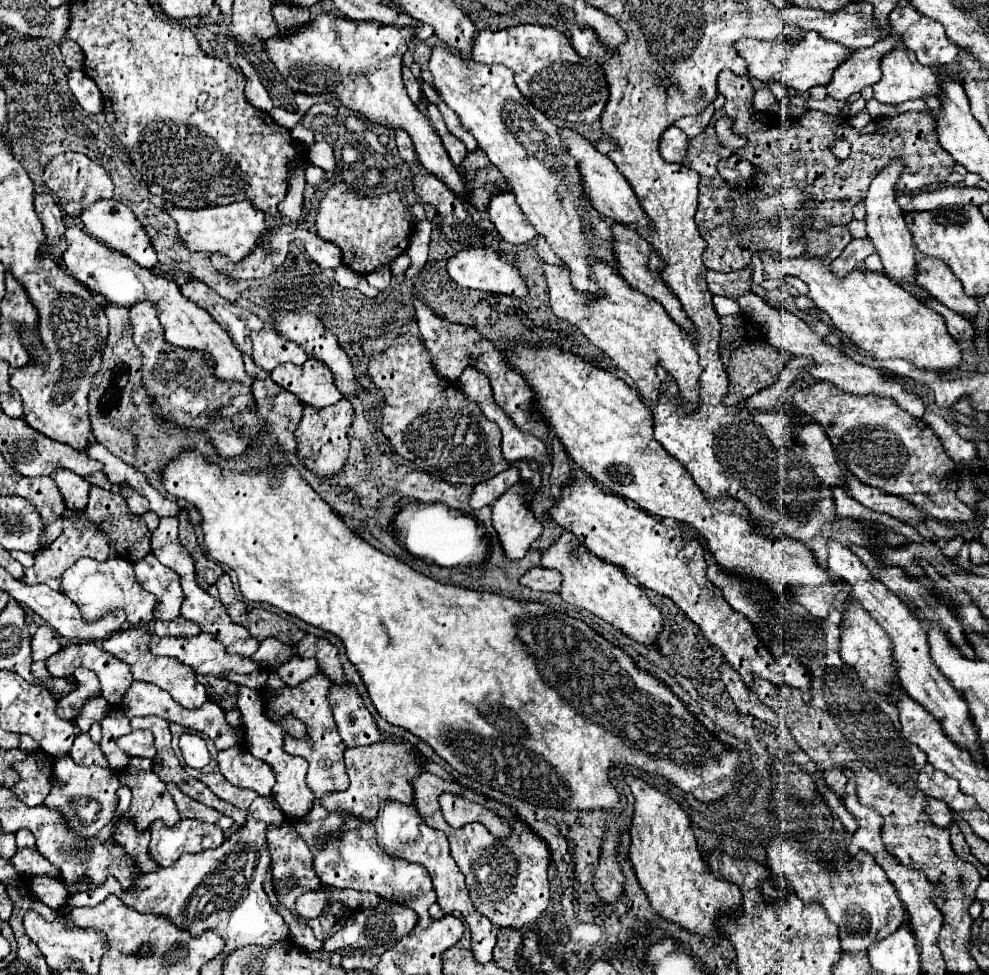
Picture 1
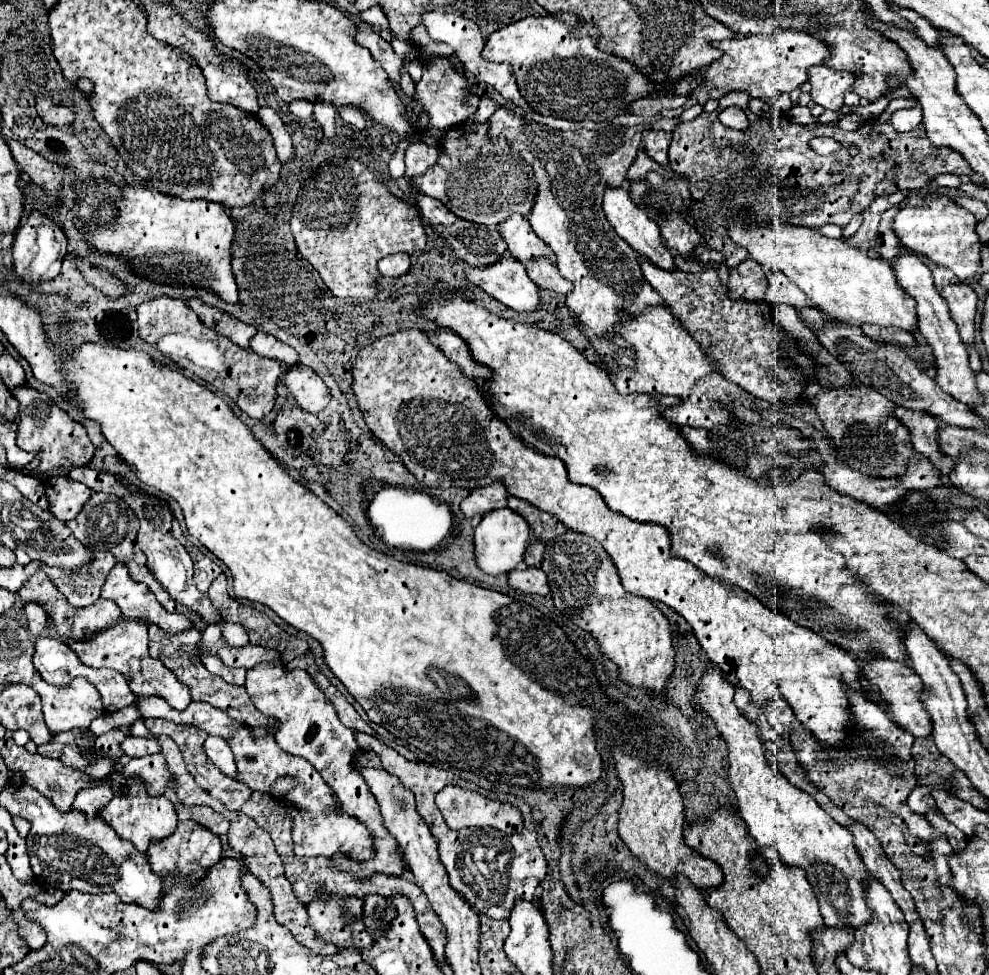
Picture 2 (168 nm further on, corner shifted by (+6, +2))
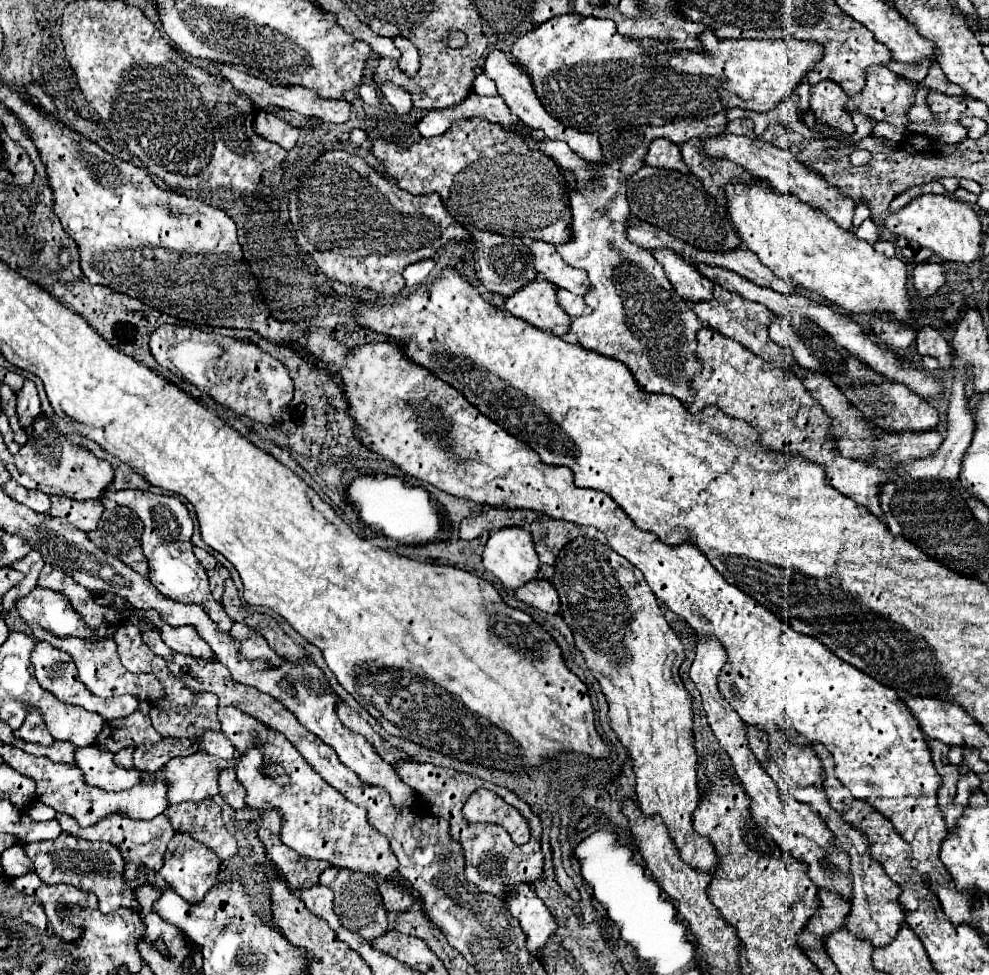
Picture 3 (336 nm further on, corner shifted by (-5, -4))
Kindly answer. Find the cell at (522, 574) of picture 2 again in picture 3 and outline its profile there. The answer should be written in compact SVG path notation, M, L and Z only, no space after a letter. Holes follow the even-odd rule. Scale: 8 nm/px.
M534 579L526 583L524 587L516 589L516 599L550 615L558 613L558 607L560 607L558 593L552 587L552 583L546 579Z

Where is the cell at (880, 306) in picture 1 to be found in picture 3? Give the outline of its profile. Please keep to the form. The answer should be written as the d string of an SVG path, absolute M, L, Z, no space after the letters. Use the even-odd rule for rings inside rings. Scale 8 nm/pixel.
M764 179L760 183L728 183L724 187L728 201L728 217L736 227L746 249L758 255L760 263L772 269L778 277L796 281L806 291L812 291L830 303L850 309L850 311L888 311L898 321L904 321L912 315L910 297L906 291L908 277L906 265L898 257L886 257L878 253L870 243L854 237L854 233L838 227L824 211L812 207L806 201L800 201L796 195L776 193Z

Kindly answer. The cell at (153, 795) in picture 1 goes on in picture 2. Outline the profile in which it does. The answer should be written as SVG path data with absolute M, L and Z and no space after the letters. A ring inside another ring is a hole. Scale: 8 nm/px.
M113 771L113 775L109 777L111 787L117 791L109 805L101 811L101 817L115 829L121 839L131 841L133 845L137 845L137 851L145 853L151 839L163 839L175 831L177 813L173 803L165 799L165 795L149 795L143 779L129 779L127 775L117 775L117 771Z

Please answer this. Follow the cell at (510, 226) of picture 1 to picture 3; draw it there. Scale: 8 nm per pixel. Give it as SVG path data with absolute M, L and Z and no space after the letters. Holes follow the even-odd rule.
M534 241L530 245L532 253L534 253L534 265L536 271L552 281L556 287L560 289L568 289L576 295L584 295L588 293L588 277L584 277L582 269L574 269L570 267L564 259L560 259L560 255L556 253L556 247L544 241Z

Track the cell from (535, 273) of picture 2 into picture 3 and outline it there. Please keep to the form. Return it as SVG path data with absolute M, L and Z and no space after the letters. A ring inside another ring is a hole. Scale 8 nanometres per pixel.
M558 289L558 299L560 299L560 305L562 309L570 315L570 317L578 317L578 315L588 315L592 313L592 309L584 303L582 297L566 291L566 289Z

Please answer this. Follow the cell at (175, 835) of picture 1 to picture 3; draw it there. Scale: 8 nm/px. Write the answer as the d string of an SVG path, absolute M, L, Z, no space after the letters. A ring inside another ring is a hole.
M176 833L170 843L168 849L164 853L164 867L160 869L160 877L188 903L198 905L204 895L208 893L208 889L212 889L218 883L218 875L220 875L220 859L216 857L216 853L212 853L212 849L208 849L206 845L194 841L190 835L186 833Z

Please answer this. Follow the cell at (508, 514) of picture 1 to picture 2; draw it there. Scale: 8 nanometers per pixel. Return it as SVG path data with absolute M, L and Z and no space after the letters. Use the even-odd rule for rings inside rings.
M509 507L489 511L489 513L483 515L481 523L475 529L475 559L477 559L477 565L489 575L509 573L523 561L527 541L529 541L529 525L525 523L525 519L521 519L521 515L517 515Z

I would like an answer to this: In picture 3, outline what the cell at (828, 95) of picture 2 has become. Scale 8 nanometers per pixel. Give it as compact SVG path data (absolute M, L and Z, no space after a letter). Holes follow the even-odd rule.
M820 81L810 89L810 105L808 109L816 115L816 121L828 125L832 129L840 129L846 135L852 135L854 123L852 117L844 111L848 95L834 81Z

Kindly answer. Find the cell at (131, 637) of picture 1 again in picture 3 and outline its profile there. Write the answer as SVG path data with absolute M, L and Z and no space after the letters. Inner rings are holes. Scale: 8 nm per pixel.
M28 625L32 631L32 637L38 641L46 641L52 647L66 651L74 657L74 663L78 667L80 679L84 681L84 685L98 697L108 699L108 697L118 697L118 695L136 695L140 701L160 701L160 697L164 697L164 689L160 685L160 681L156 681L156 677L148 675L148 673L128 673L124 669L124 665L120 665L118 653L116 653L116 643L114 639L102 639L102 641L84 641L84 639L76 639L76 637L52 637L52 633L46 633L44 629L40 629L38 625Z

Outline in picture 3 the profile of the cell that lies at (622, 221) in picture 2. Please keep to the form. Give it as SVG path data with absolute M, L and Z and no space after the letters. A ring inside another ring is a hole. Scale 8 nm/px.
M656 249L656 251L652 251L652 255L656 257L656 261L660 261L670 283L674 285L676 293L680 293L682 299L692 301L692 303L712 299L714 283L708 281L706 277L702 277L696 267L688 265L686 259L682 259L680 255L676 255L670 249Z

